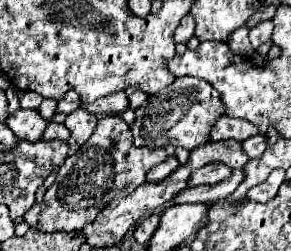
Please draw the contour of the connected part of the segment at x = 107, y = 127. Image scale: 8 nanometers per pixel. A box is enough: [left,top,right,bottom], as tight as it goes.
[24,116,168,232]

